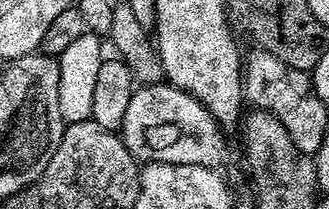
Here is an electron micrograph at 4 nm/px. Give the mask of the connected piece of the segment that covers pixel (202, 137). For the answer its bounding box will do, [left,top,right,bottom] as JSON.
[120,82,228,167]

